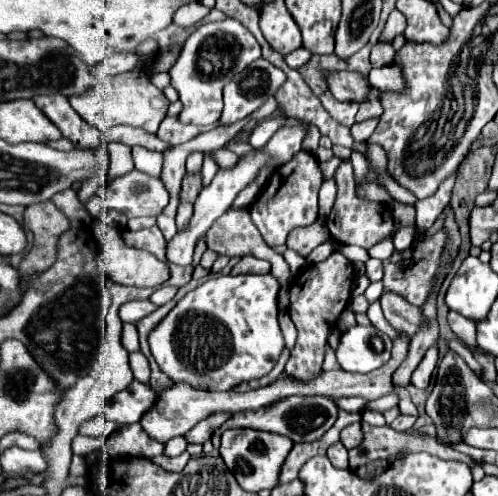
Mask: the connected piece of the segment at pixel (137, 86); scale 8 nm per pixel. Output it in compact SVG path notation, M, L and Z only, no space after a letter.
M128 72L98 82L90 94L84 94L80 98L70 98L70 104L80 114L82 120L96 126L100 132L106 132L108 128L118 124L126 124L156 134L170 102L160 88L154 88L150 82L140 82L140 78L132 78L132 72Z

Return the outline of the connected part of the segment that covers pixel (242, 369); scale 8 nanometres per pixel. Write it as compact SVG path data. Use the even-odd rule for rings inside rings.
M272 274L218 276L188 292L168 316L150 332L148 344L160 370L174 384L190 384L196 390L232 390L240 382L266 376L286 348L278 324L278 282Z

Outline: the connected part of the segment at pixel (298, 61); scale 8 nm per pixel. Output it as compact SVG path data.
M302 48L302 50L298 50L298 52L294 50L292 54L288 54L288 56L286 56L286 62L288 62L290 68L300 68L300 66L304 66L310 58L312 58L312 54Z

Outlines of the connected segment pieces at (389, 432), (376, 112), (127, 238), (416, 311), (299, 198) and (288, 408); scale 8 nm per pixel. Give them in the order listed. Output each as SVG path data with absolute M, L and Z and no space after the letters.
M366 422L362 424L362 432L364 432L364 440L358 448L350 450L350 466L352 468L360 468L366 466L368 462L374 460L386 460L392 454L402 454L402 452L430 452L442 460L460 460L468 466L474 466L478 462L474 462L472 458L468 458L466 454L444 446L440 442L436 442L436 438L426 436L426 434L400 434L396 430L392 430L390 426L382 426L382 428L374 428Z
M372 98L372 102L364 102L364 106L360 106L358 114L356 114L356 122L364 122L368 118L380 118L382 116L382 104Z
M158 226L154 228L148 228L148 230L138 230L138 232L132 232L132 230L120 230L122 234L122 240L132 246L132 248L144 248L144 250L150 250L152 248L152 254L166 262L166 240L162 236L162 232L158 230Z
M382 294L380 302L382 302L382 310L384 310L386 320L398 332L416 334L418 328L426 322L420 308L408 306L408 302L404 302L402 298L396 298L396 294Z
M304 150L300 154L296 154L290 162L282 164L270 176L264 192L250 206L252 222L260 230L264 242L270 248L286 244L286 238L294 228L310 226L312 222L316 222L320 186L322 186L322 174L320 174L318 160L310 152L304 152Z
M312 396L312 398L286 398L284 402L276 402L274 406L268 406L264 410L254 410L252 414L234 414L230 416L224 424L214 432L211 437L214 448L218 449L221 442L221 435L226 428L256 428L256 430L266 430L266 432L276 432L282 436L288 436L292 442L314 442L322 438L332 424L336 422L336 404L328 398L322 396Z

